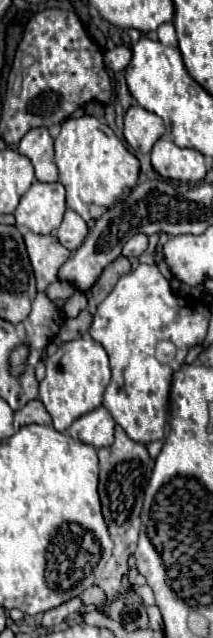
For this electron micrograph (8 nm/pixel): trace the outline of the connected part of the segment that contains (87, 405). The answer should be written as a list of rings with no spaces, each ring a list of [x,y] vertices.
[[[83,335],[77,341],[63,343],[49,359],[47,359],[47,375],[39,387],[39,399],[53,419],[53,427],[57,431],[69,429],[69,425],[81,415],[97,409],[103,403],[105,387],[111,381],[109,359],[101,343],[91,339],[91,335]]]

